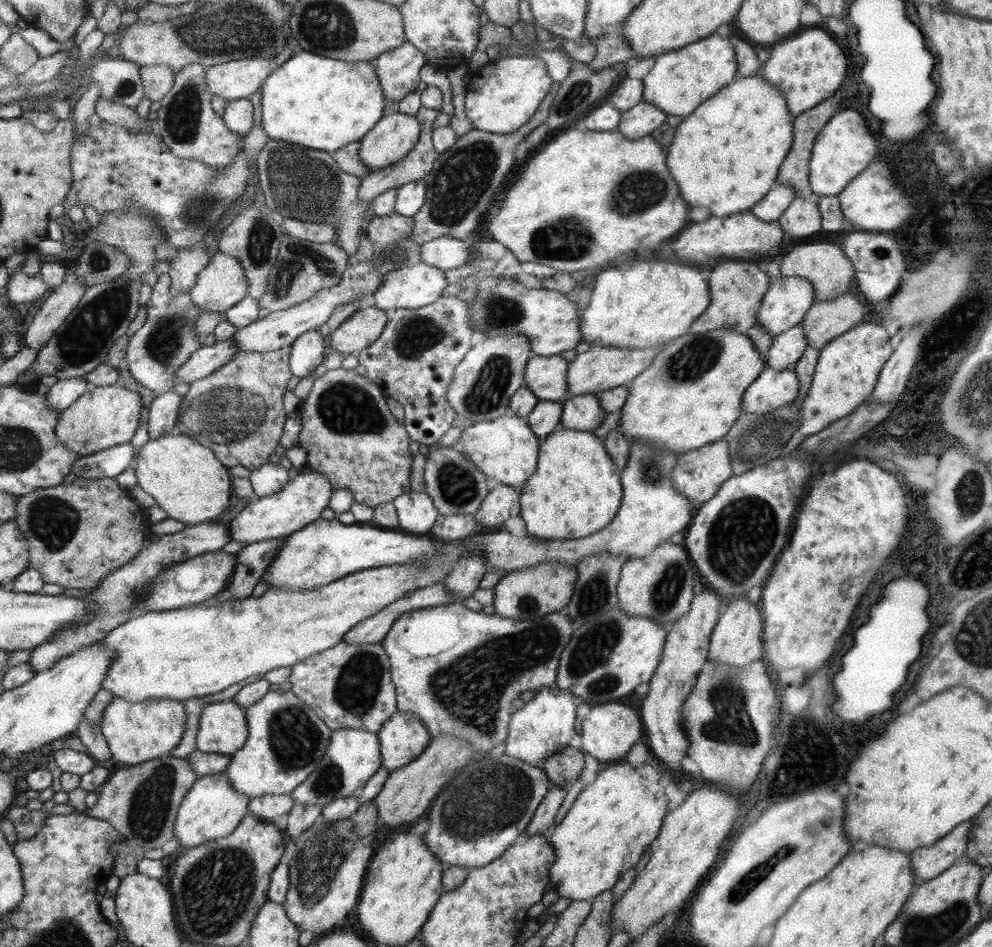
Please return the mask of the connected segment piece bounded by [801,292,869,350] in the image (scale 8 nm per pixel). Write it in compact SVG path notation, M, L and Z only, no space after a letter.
M849 292L832 300L815 301L801 322L807 343L821 350L833 338L862 322L868 309L861 296Z

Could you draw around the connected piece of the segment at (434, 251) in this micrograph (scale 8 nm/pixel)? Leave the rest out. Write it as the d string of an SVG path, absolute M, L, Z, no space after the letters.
M442 236L421 244L421 261L442 271L459 268L470 263L470 241Z

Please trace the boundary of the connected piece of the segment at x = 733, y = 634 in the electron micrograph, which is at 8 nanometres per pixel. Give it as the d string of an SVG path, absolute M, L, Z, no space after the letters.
M747 595L733 598L724 614L720 614L709 643L710 661L729 666L748 666L764 659L762 637L763 617L758 604L749 601Z

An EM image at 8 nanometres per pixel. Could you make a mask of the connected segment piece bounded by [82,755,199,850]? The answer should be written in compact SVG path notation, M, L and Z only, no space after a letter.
M164 755L158 759L119 769L102 785L102 791L95 807L87 807L82 813L109 822L120 834L125 836L126 840L144 847L146 850L162 848L168 840L174 838L173 826L179 806L184 795L198 779L199 776L192 770L188 760Z

